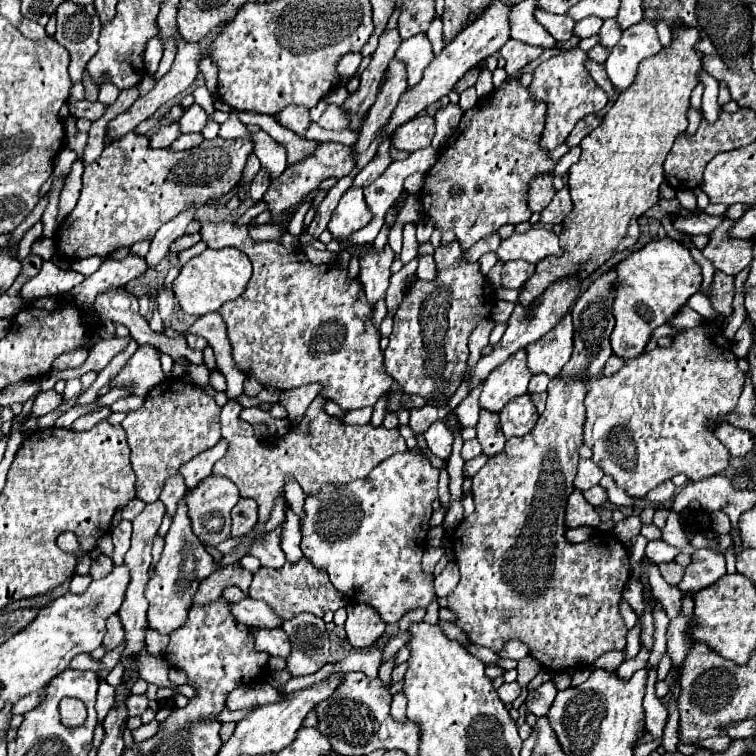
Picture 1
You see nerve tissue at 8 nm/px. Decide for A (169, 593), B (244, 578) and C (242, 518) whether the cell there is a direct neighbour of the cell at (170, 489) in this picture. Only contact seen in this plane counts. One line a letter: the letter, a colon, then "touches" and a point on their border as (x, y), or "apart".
A: touches (177, 508)
B: apart
C: apart

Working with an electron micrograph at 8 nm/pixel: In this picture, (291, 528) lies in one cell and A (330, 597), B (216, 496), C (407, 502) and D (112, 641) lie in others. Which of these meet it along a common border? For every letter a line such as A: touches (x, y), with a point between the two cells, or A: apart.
A: touches (296, 562)
B: apart
C: touches (301, 537)
D: apart

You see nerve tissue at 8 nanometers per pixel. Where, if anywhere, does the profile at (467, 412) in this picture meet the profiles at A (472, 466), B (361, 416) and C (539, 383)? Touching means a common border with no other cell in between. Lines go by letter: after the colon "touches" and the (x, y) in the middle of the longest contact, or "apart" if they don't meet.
A: apart
B: apart
C: apart

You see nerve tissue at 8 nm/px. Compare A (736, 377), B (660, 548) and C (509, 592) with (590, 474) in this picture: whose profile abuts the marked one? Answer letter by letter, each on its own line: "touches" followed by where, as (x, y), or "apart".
A: touches (597, 466)
B: apart
C: touches (576, 474)

